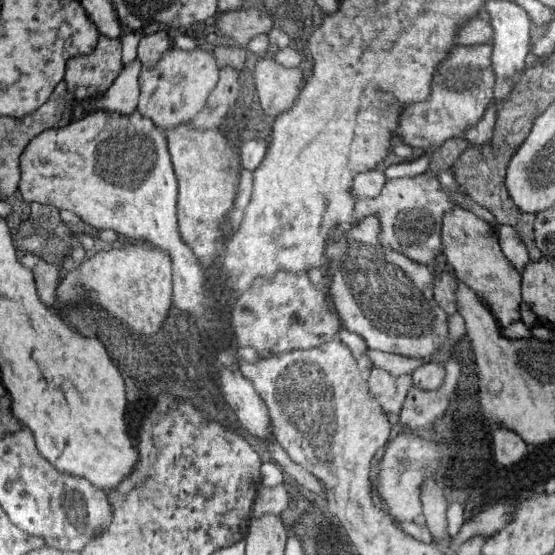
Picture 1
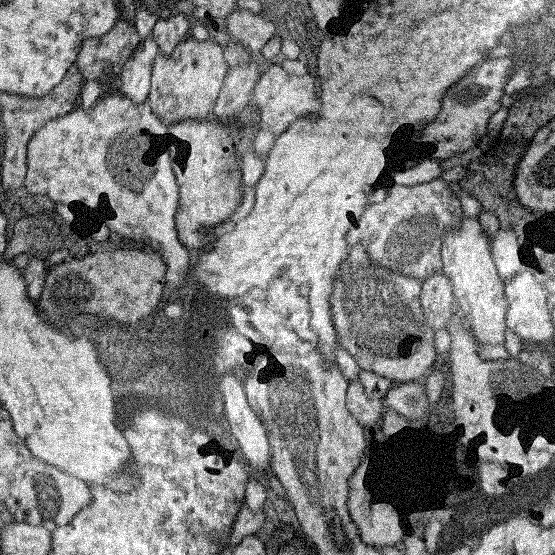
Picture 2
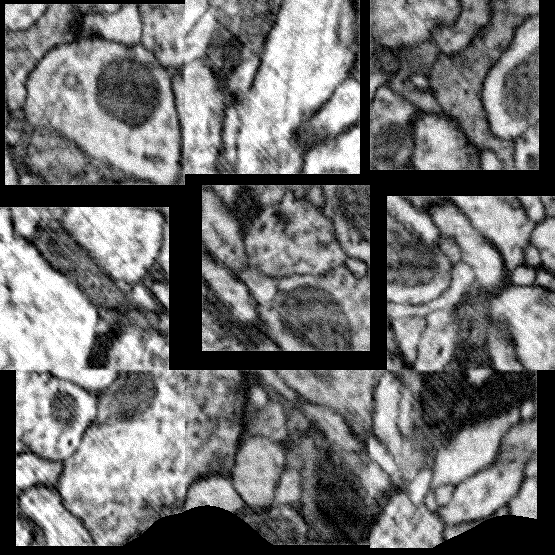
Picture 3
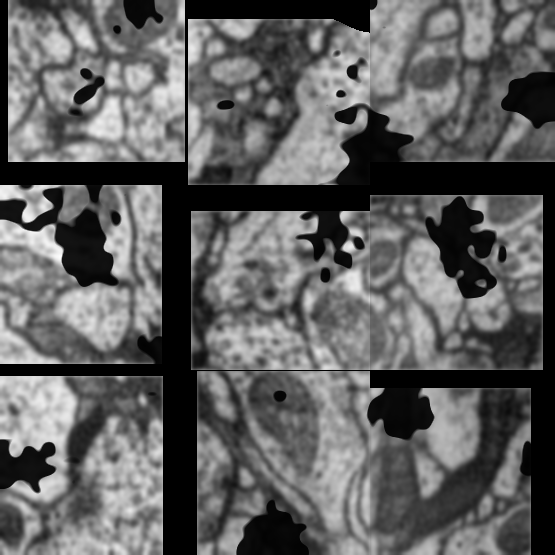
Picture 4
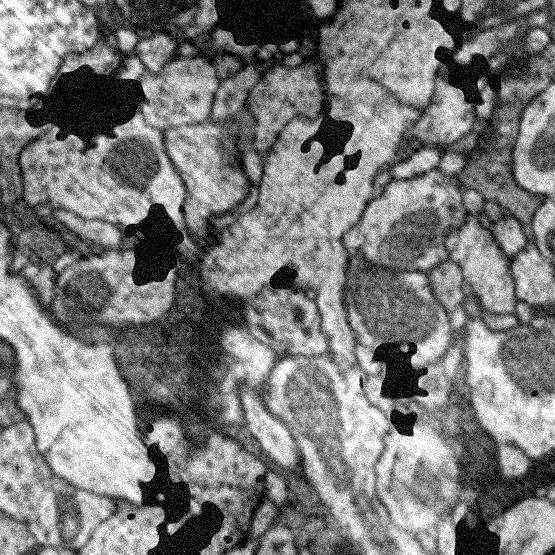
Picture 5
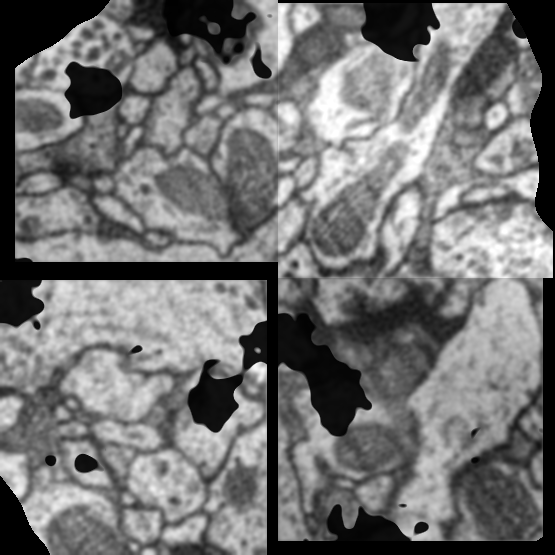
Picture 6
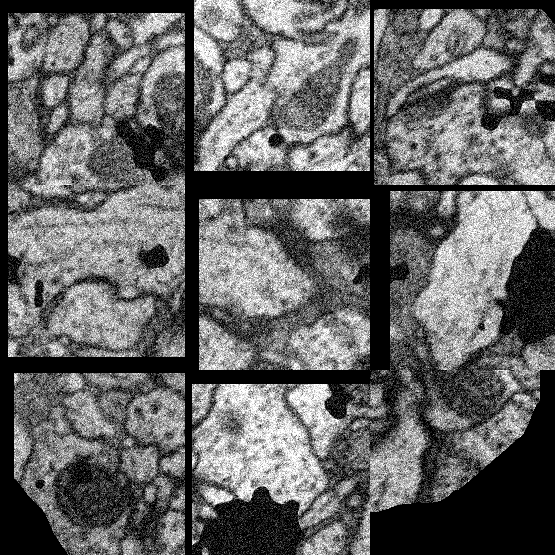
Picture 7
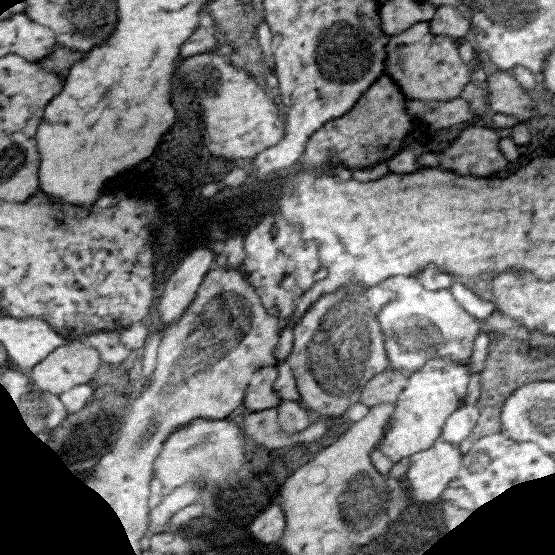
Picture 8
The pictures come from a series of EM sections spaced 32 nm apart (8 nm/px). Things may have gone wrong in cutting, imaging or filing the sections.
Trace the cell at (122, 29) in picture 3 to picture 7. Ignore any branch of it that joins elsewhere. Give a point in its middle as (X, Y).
(179, 461)

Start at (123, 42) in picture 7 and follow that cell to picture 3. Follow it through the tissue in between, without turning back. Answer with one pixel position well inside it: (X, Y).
(524, 276)

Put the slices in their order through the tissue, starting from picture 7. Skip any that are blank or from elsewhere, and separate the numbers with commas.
7, 6, 5, 2, 8, 1, 4, 3

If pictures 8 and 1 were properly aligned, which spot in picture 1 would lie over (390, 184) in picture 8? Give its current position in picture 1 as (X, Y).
(265, 176)

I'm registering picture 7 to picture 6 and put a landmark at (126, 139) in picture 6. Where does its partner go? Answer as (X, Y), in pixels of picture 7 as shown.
(48, 127)

